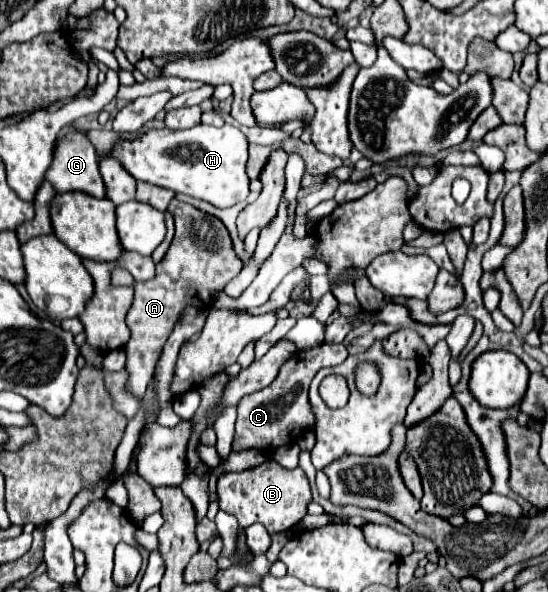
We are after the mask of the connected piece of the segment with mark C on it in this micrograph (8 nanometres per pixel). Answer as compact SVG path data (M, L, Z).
M322 343L314 349L296 351L278 371L276 379L250 395L244 395L238 403L238 419L236 419L236 437L232 443L234 451L242 449L276 449L280 445L294 443L308 427L316 421L308 403L308 387L318 369L334 367L348 357L346 347L342 343Z

